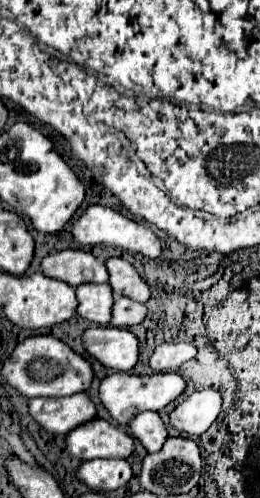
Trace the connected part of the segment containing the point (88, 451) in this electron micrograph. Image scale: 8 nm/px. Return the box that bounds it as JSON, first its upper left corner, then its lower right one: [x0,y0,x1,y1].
[66,418,134,460]

